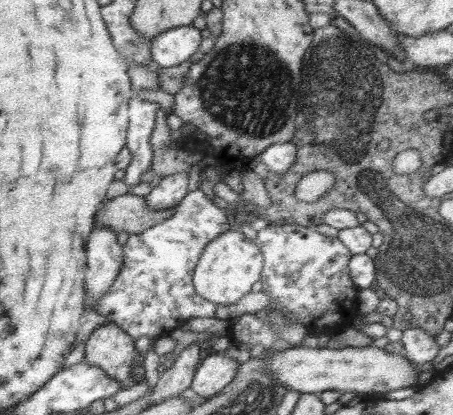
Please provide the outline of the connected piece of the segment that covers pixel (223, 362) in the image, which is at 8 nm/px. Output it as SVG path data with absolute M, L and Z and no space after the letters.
M212 352L200 362L190 388L201 398L211 398L235 378L239 367L237 360L221 352Z

